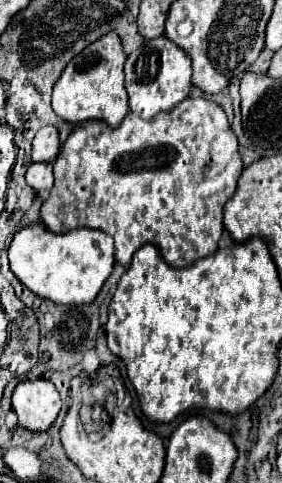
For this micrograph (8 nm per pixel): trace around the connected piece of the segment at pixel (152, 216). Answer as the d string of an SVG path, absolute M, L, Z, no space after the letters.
M188 97L180 105L176 105L172 111L158 113L150 121L142 119L136 113L128 113L126 119L120 123L120 127L116 127L116 129L108 127L104 121L84 121L84 123L74 127L74 131L70 133L68 141L60 149L58 159L54 161L54 177L56 177L56 181L54 181L54 187L52 187L48 199L42 203L40 217L42 217L42 223L50 231L56 231L56 233L78 229L78 227L94 227L94 229L100 229L100 231L112 235L114 237L114 257L122 265L130 265L132 255L144 243L152 243L160 251L160 255L164 257L164 261L168 265L172 265L172 267L188 267L194 261L198 261L202 257L208 257L208 255L212 255L218 249L218 241L220 241L220 235L224 231L222 229L222 209L224 209L224 203L236 193L236 185L238 185L242 169L244 167L242 167L240 153L238 153L238 139L236 139L234 131L230 129L226 113L222 111L222 107L218 103L208 101L204 97L200 97L200 99L190 99Z

